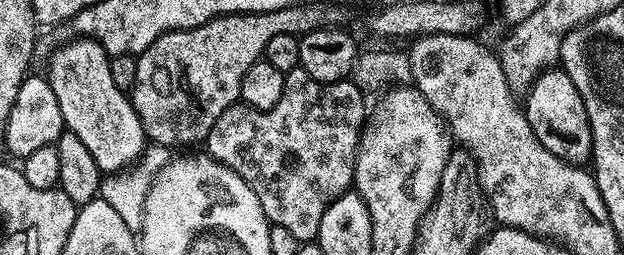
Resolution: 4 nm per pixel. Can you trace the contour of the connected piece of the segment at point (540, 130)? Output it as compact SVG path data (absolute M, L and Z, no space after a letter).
M563 68L545 70L528 87L526 97L528 103L523 103L522 109L542 148L572 166L587 163L592 157L590 120L586 116L586 104L582 96L578 96L578 88L574 88L574 80L570 80L568 73Z

